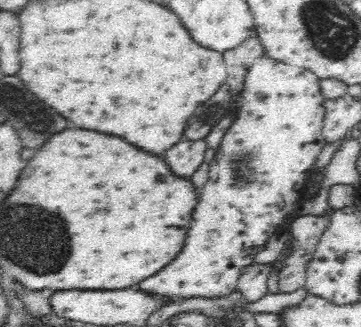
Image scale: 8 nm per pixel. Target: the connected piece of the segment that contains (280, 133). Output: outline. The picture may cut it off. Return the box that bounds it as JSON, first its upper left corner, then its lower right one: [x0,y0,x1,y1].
[135,54,329,305]

